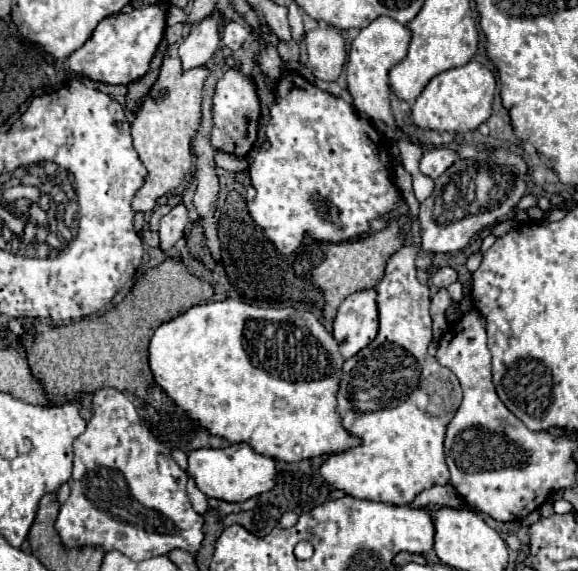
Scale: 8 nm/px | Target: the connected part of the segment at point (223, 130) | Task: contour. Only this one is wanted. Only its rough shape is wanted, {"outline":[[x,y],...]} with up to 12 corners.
{"outline":[[236,67],[212,95],[212,147],[246,157],[260,99]]}

